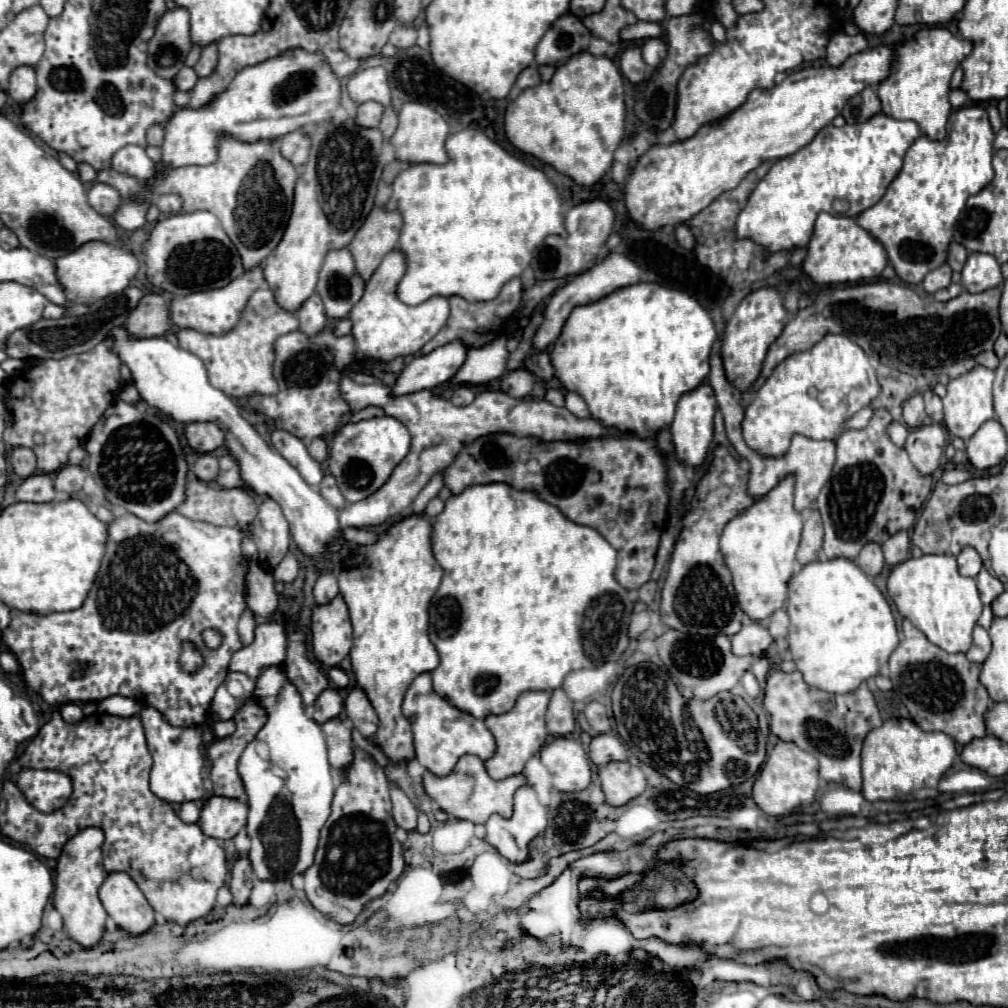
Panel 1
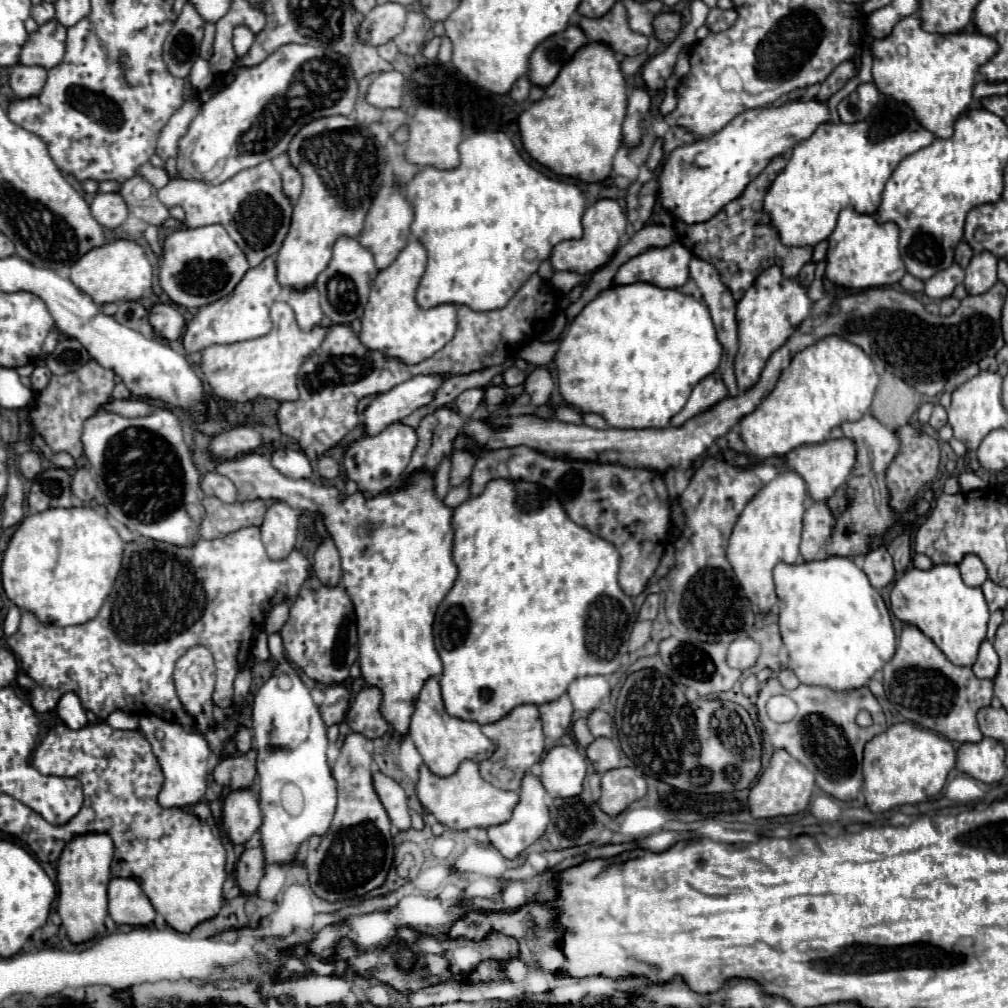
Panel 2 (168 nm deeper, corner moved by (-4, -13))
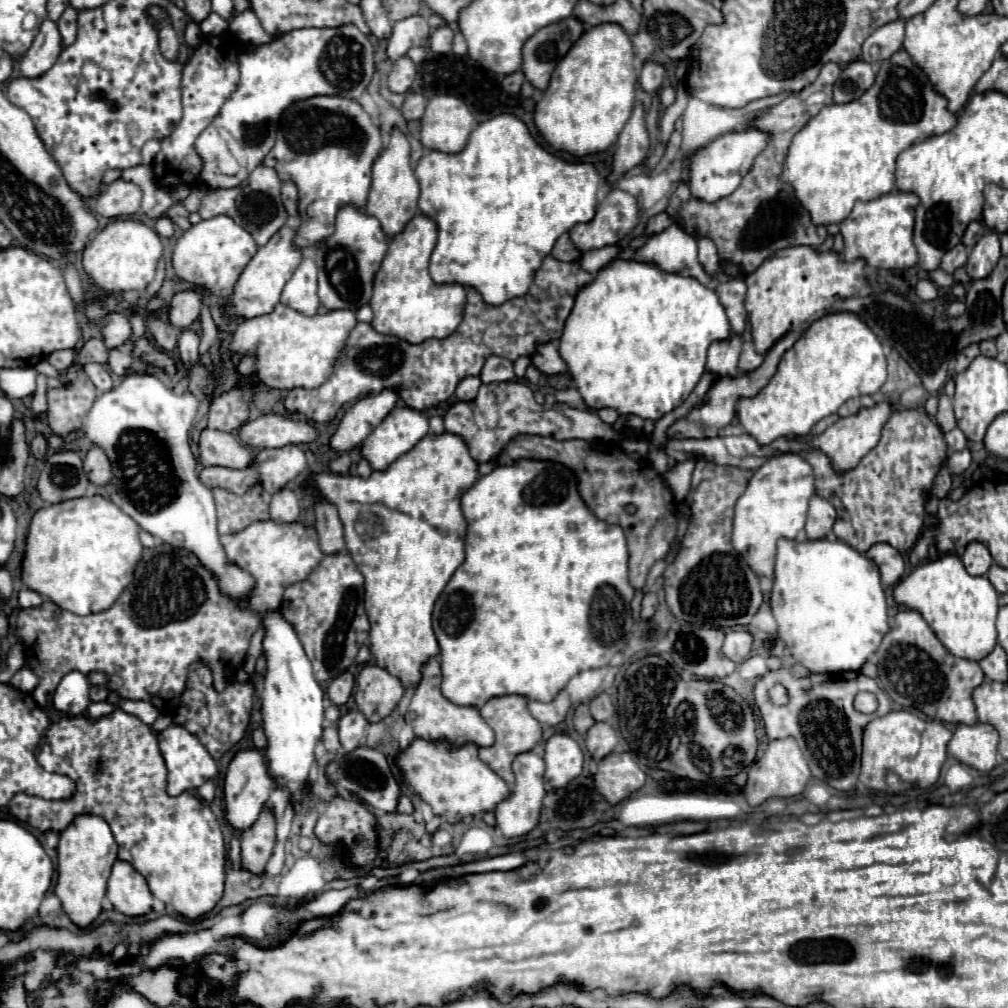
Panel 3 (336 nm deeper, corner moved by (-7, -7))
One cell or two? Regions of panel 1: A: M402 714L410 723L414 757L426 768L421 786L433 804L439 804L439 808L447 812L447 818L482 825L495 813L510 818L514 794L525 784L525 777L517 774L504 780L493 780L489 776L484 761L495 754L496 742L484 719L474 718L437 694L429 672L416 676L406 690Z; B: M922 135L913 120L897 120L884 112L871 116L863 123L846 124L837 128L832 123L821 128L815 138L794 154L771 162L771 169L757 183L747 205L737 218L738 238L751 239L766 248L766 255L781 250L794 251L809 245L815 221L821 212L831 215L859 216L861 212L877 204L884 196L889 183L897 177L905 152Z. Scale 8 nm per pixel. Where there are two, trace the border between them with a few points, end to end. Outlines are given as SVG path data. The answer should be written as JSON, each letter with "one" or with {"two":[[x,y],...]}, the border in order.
{"A":{"two":[[484,760],[477,755],[465,753],[449,773],[437,775],[428,770],[426,771]]},"B":"one"}

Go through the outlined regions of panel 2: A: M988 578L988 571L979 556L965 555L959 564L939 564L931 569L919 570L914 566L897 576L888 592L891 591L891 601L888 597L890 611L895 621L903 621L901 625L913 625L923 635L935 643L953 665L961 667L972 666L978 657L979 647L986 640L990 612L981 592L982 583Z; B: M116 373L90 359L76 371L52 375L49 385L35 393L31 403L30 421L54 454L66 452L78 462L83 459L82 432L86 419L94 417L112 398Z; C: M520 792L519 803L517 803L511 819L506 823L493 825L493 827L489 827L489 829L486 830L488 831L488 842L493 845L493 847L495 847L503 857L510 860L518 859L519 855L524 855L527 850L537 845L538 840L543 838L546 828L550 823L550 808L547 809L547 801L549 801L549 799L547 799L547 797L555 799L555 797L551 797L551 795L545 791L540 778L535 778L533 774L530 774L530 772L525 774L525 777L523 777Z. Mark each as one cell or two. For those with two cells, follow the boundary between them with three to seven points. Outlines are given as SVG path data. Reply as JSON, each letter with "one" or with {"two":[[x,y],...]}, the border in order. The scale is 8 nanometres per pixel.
{"A":{"two":[[958,564],[960,577],[969,586],[978,586],[980,588]]},"B":"one","C":"one"}

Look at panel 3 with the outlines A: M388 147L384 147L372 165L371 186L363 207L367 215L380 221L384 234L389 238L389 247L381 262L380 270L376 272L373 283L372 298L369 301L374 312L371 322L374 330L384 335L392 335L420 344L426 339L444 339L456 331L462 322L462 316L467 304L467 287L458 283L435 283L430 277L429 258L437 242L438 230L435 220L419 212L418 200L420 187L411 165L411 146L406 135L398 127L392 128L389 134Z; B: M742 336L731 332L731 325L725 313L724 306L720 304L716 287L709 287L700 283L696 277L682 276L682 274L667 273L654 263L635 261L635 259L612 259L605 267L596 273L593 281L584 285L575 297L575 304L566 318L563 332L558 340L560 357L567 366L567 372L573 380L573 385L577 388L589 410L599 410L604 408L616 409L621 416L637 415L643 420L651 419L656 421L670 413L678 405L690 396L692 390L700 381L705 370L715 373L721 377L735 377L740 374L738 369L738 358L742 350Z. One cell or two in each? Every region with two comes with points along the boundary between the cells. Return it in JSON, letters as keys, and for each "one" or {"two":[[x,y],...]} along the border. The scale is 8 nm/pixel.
{"A":{"two":[[418,211],[398,232],[389,238]]},"B":{"two":[[731,332],[725,338],[716,339],[707,348],[705,369]]}}

